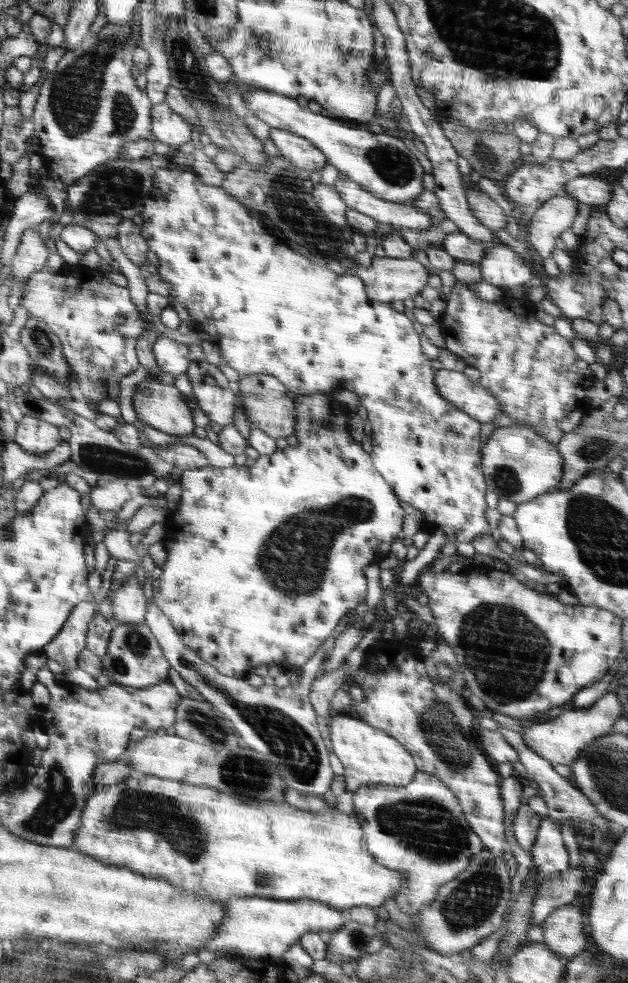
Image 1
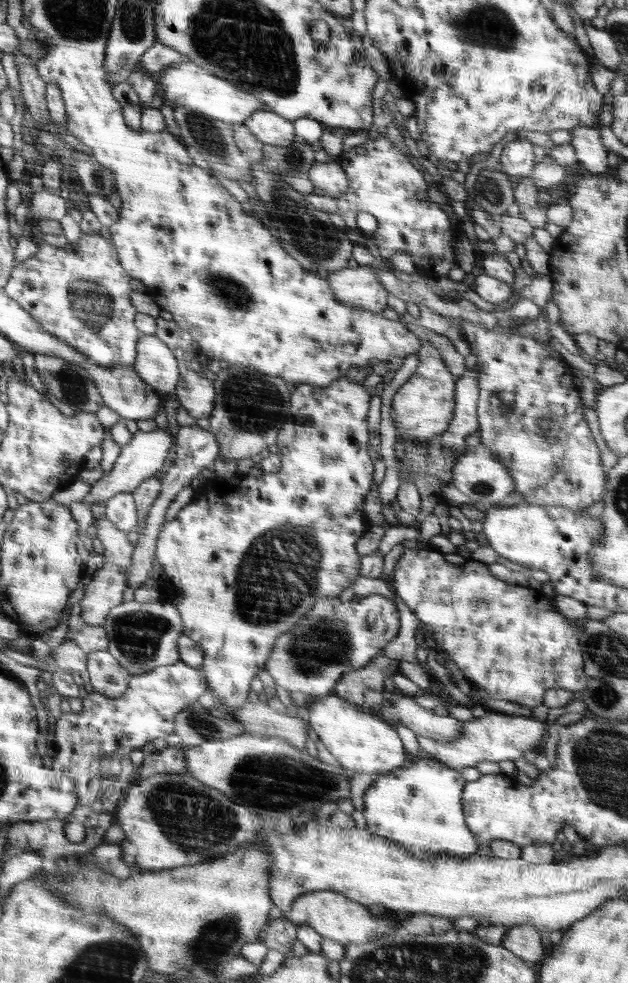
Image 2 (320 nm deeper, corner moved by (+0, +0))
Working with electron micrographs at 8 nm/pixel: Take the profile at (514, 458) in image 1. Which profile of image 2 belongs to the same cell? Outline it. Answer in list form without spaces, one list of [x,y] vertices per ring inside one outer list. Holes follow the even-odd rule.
[[[482,444],[468,448],[465,455],[460,456],[460,460],[456,460],[456,466],[452,472],[452,484],[470,498],[472,506],[482,512],[487,511],[495,504],[499,504],[515,490],[511,472]]]

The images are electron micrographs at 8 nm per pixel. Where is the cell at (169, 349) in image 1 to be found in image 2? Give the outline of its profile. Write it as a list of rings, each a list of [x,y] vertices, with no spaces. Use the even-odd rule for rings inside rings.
[[[155,334],[139,338],[138,356],[133,364],[143,380],[151,384],[164,400],[174,392],[179,381],[176,357]]]

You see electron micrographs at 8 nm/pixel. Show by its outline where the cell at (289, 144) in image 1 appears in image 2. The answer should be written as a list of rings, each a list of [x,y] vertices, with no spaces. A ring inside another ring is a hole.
[[[266,109],[254,112],[243,122],[243,125],[248,127],[248,130],[264,144],[288,147],[296,140],[293,121],[286,120]]]

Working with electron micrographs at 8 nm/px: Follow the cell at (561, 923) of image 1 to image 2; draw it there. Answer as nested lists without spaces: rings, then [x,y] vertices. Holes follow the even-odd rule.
[[[529,924],[516,925],[508,929],[508,934],[499,943],[522,960],[538,965],[544,959],[542,937],[545,934]]]

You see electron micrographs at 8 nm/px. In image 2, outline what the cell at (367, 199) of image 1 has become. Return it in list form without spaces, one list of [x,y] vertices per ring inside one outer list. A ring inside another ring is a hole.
[[[336,161],[314,163],[309,169],[308,179],[316,191],[334,198],[342,196],[348,190],[348,179],[344,169]]]

